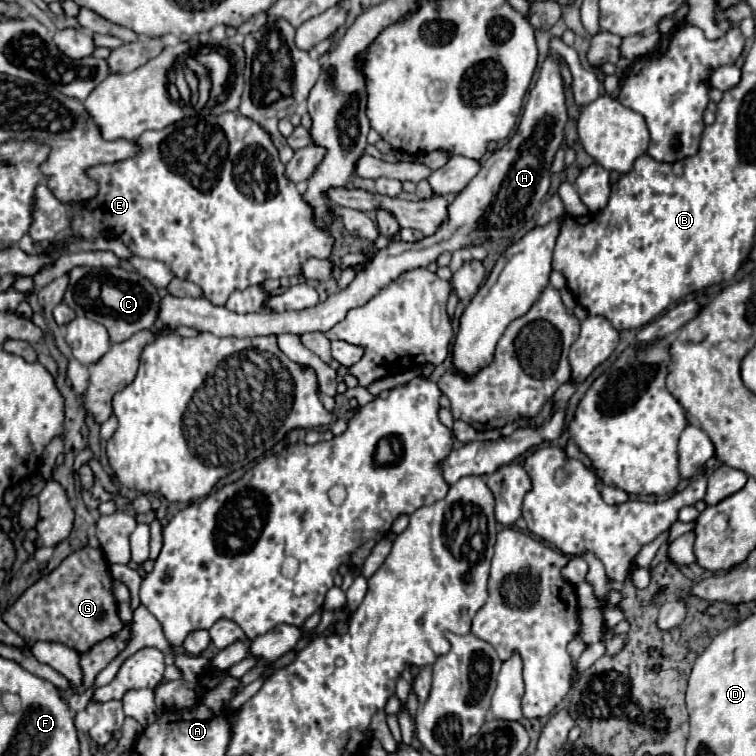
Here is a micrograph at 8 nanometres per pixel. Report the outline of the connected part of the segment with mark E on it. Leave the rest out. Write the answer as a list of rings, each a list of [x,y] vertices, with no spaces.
[[[225,112],[221,116],[195,116],[195,118],[185,118],[177,124],[171,124],[163,130],[157,132],[143,132],[137,138],[137,144],[143,148],[141,154],[137,154],[135,158],[127,158],[123,162],[115,162],[115,164],[101,164],[95,168],[89,168],[89,176],[93,180],[99,182],[99,194],[93,198],[93,202],[89,204],[79,204],[79,210],[73,214],[73,230],[83,236],[85,240],[95,240],[99,234],[103,234],[105,230],[113,230],[129,248],[135,256],[141,258],[157,258],[165,264],[171,266],[171,270],[175,272],[177,278],[181,280],[189,280],[193,284],[197,284],[205,298],[211,300],[213,304],[223,306],[225,300],[229,298],[231,292],[235,290],[245,290],[249,286],[261,284],[269,278],[291,278],[295,274],[301,272],[301,264],[315,256],[315,258],[327,258],[333,246],[333,238],[329,232],[319,230],[313,220],[311,220],[311,208],[309,204],[299,196],[297,188],[293,182],[289,182],[285,178],[285,166],[279,162],[279,152],[269,136],[269,132],[265,132],[265,128],[261,128],[257,122],[245,118],[245,116],[237,116],[235,112]]]

